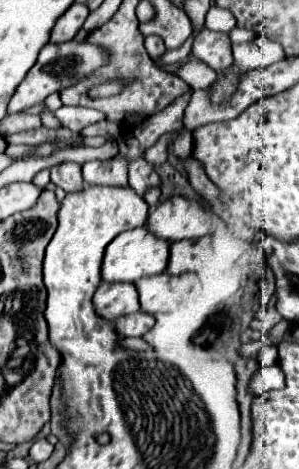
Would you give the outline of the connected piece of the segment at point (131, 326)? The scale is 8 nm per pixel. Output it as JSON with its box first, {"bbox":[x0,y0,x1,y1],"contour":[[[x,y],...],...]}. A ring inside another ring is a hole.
{"bbox":[113,310,155,336],"contour":[[[141,310],[137,314],[127,314],[125,318],[117,318],[117,322],[113,322],[115,330],[121,336],[143,336],[147,330],[153,328],[153,324],[155,324],[155,318]]]}

